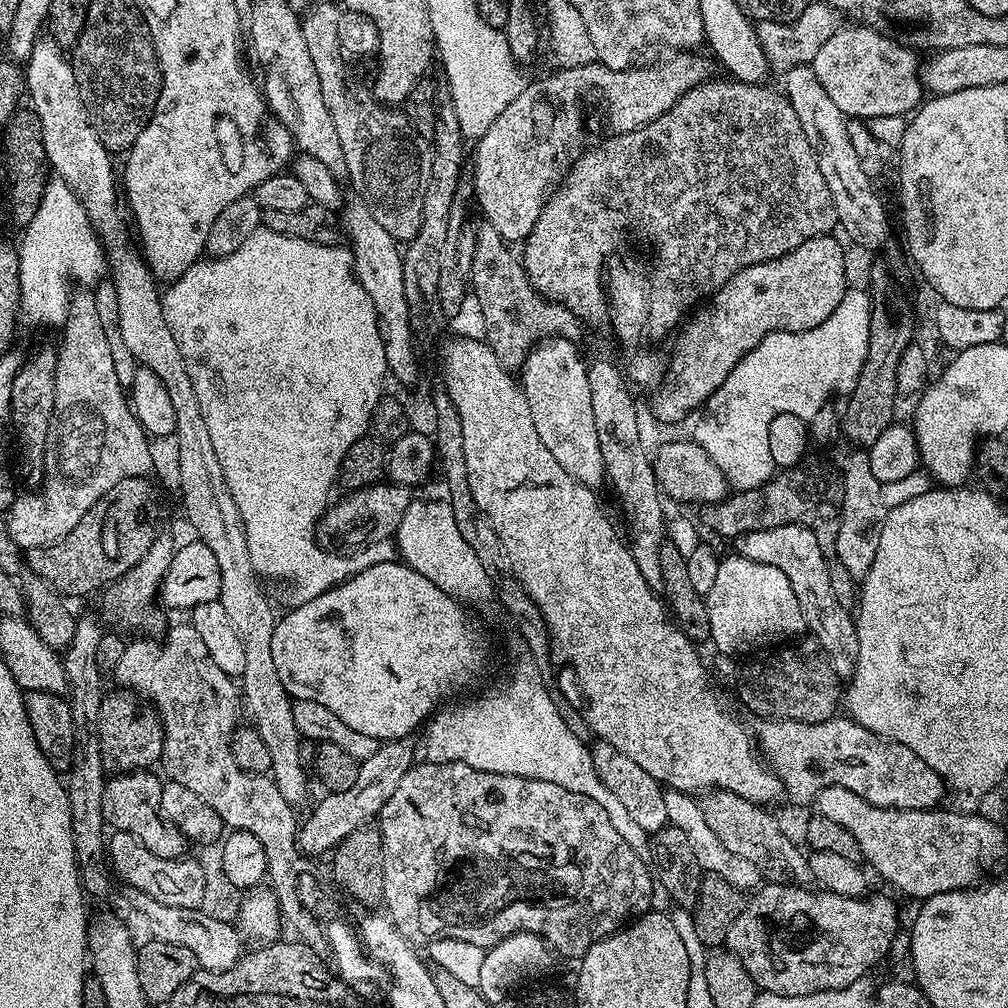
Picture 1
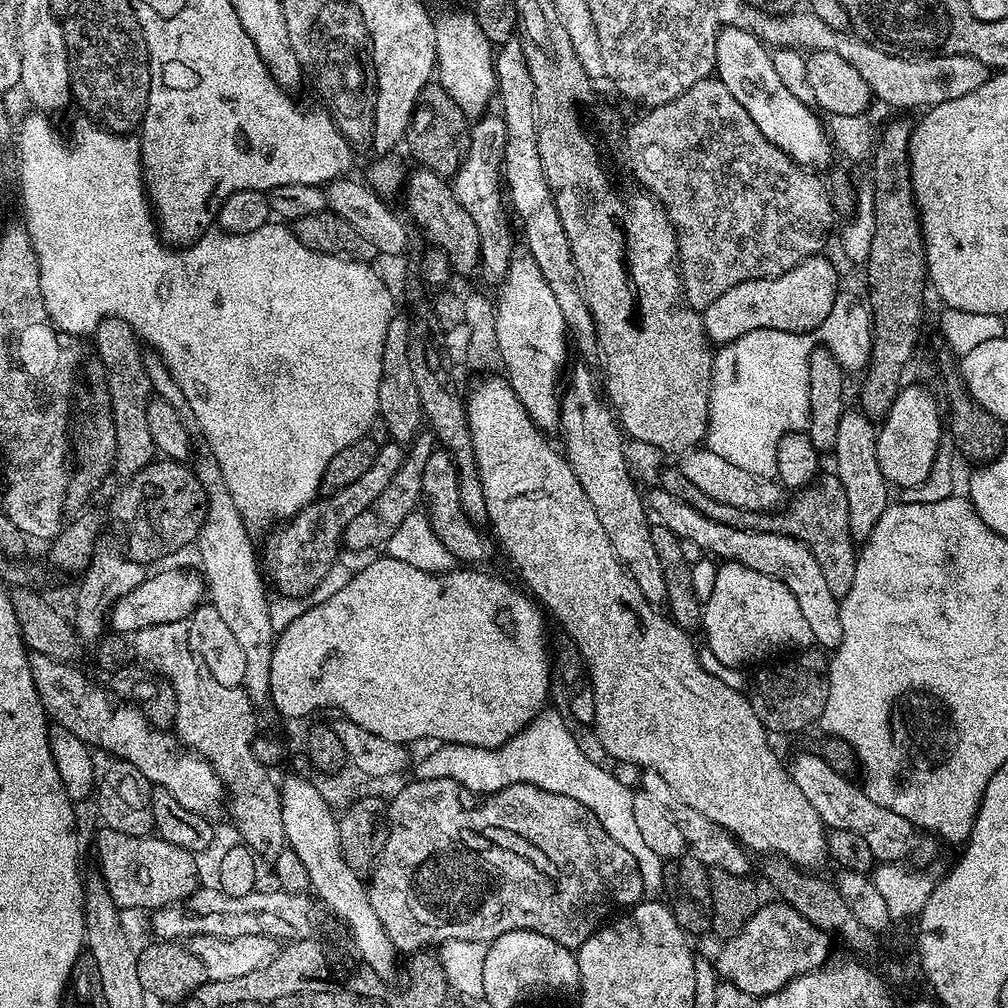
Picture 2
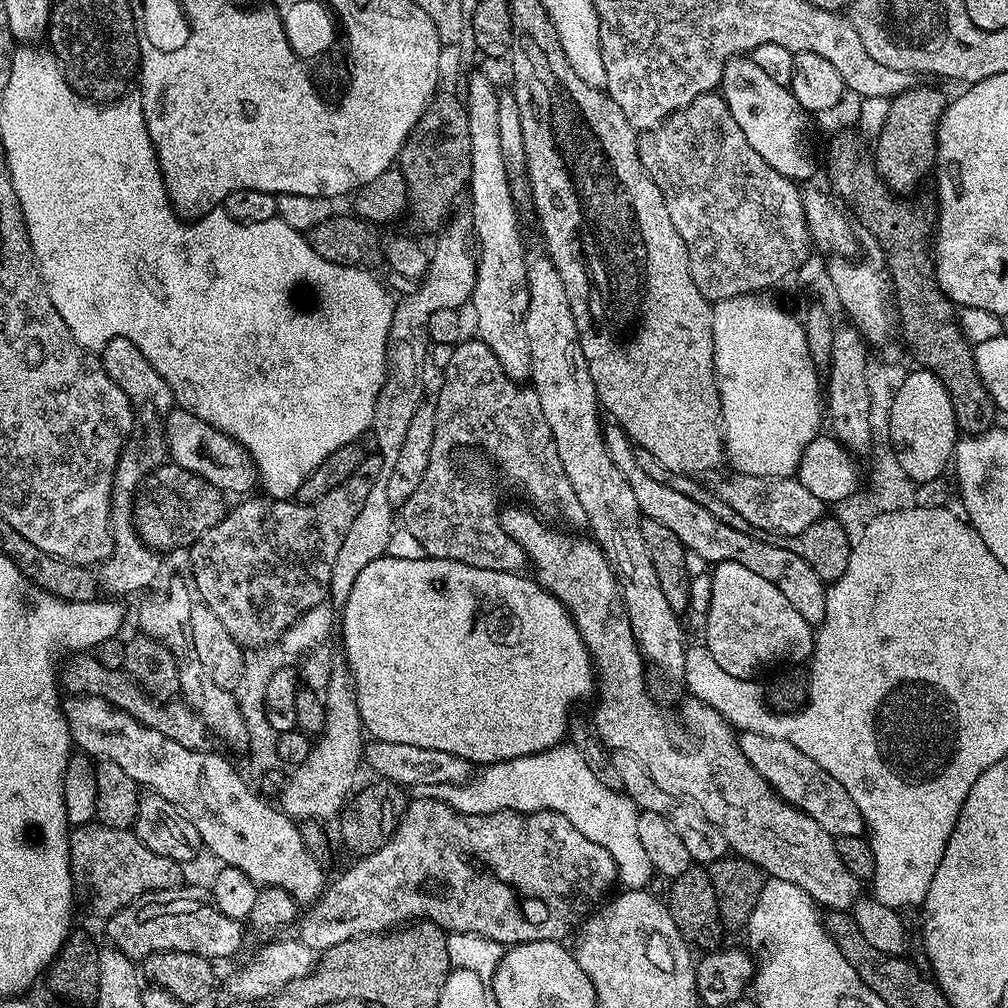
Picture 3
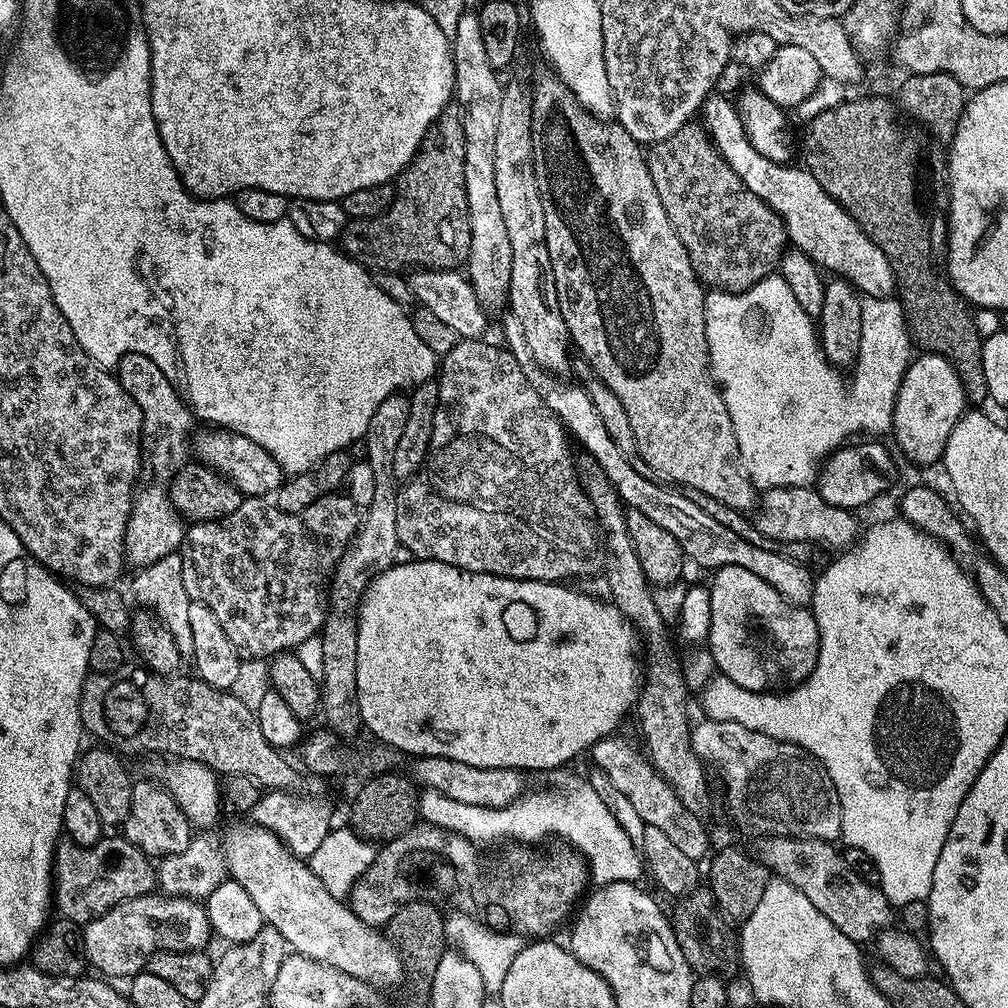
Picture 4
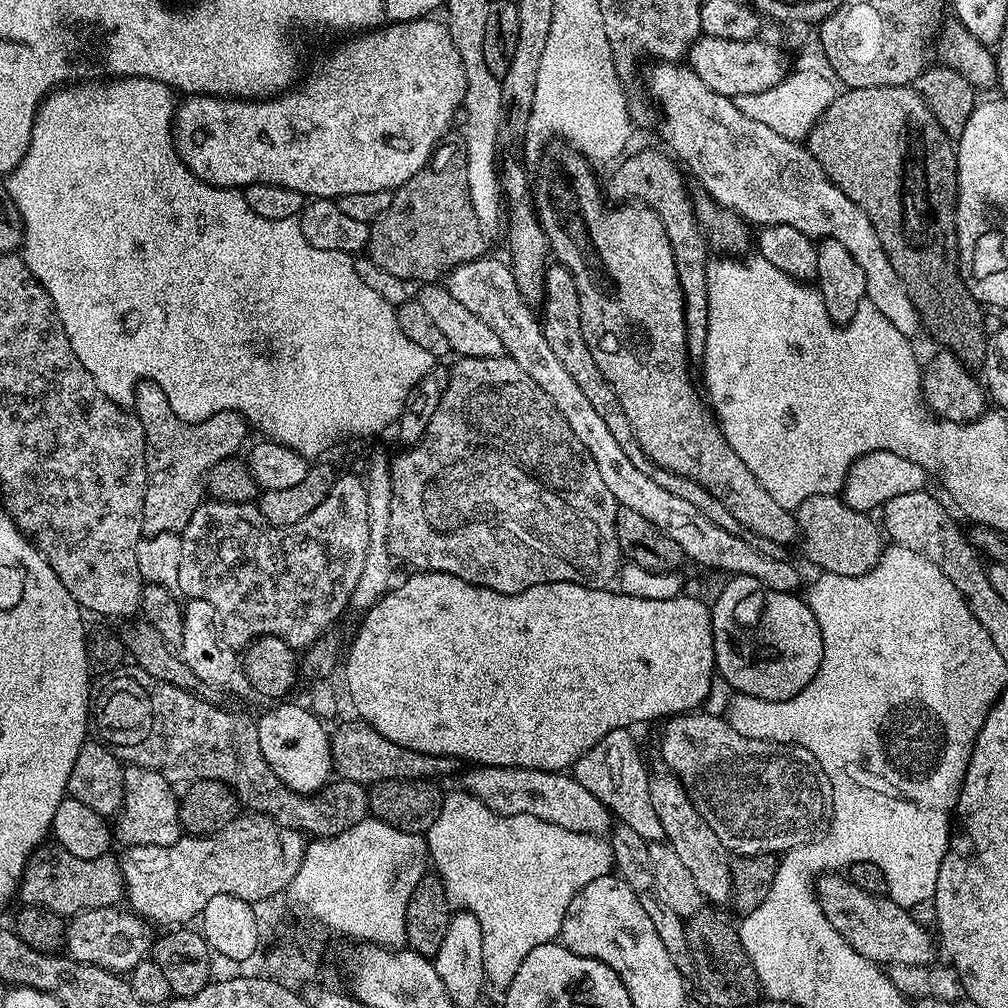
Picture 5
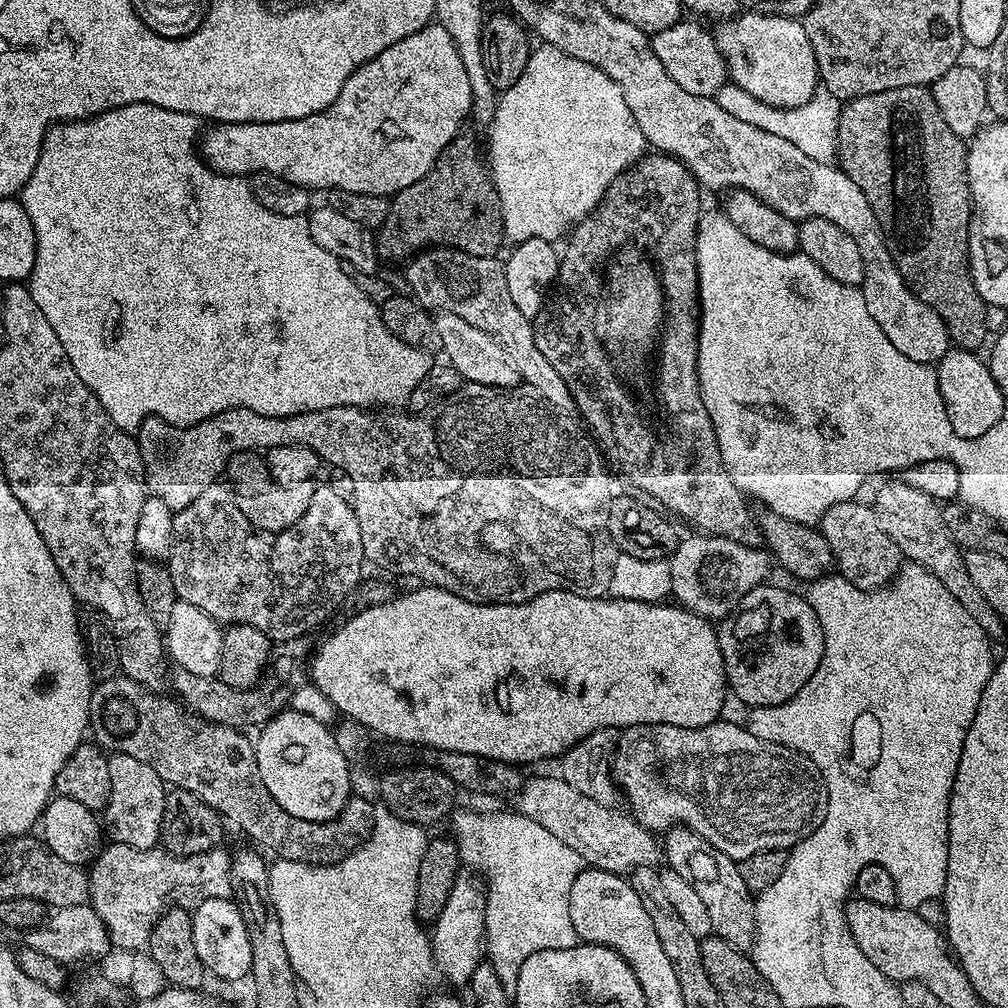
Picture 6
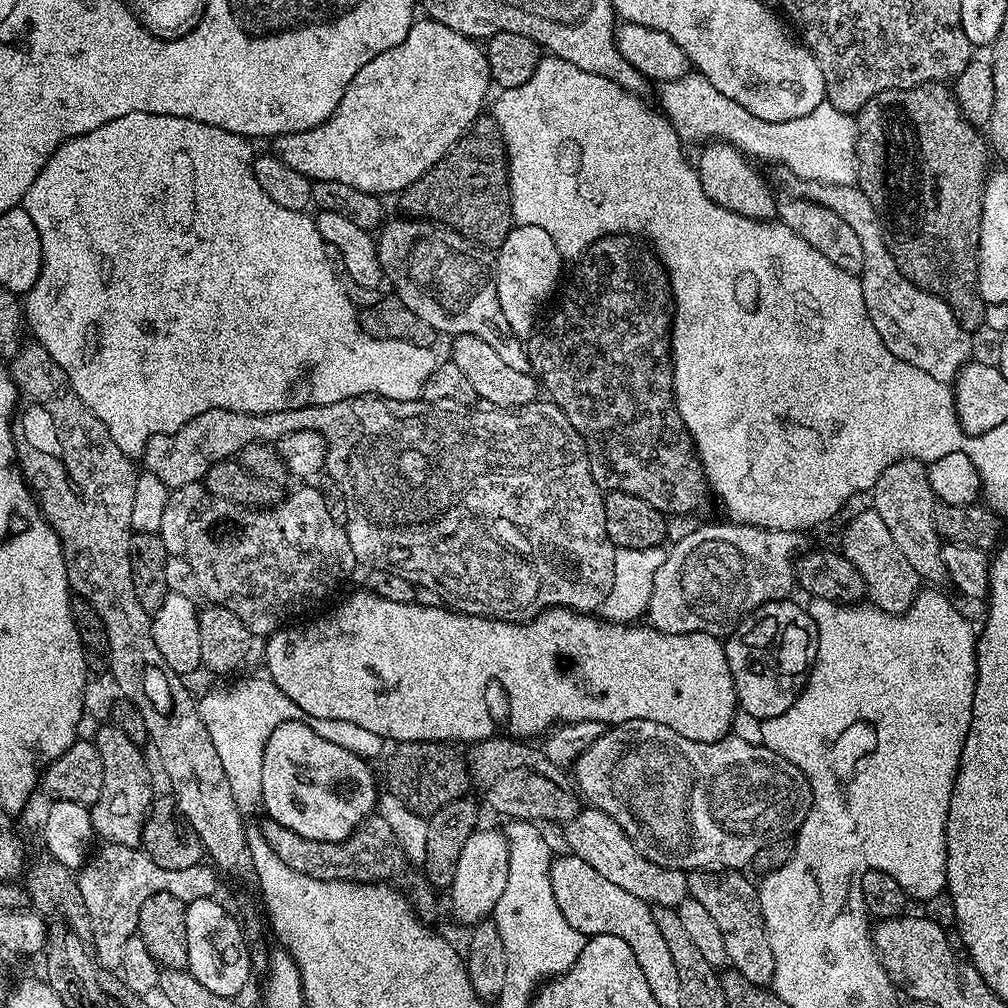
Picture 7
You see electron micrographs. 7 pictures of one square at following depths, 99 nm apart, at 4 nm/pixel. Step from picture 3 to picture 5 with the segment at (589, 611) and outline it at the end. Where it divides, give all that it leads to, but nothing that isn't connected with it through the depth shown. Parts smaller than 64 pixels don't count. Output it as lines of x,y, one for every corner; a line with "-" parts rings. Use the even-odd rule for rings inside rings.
844,874
821,875
815,881
814,887
830,926
834,926
834,930
838,930
838,934
842,934
842,938
846,938
846,942
854,946
858,954
862,954
862,958
881,966
928,966
933,963
931,960
935,958
937,948
933,933
918,926
918,922
914,922
911,911
905,905
895,904
887,895
875,896
866,894
866,890
858,890
858,886
854,886
854,882

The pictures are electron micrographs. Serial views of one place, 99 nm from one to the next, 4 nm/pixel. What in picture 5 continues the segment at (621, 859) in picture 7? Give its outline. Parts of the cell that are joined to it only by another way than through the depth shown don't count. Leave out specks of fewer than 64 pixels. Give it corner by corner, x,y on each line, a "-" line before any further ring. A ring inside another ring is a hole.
472,766
467,770
469,772
464,776
463,791
475,796
485,808
498,816
533,816
571,832
604,834
613,827
614,816
608,807
598,802
598,798
594,798
586,786
579,784
575,775
533,768

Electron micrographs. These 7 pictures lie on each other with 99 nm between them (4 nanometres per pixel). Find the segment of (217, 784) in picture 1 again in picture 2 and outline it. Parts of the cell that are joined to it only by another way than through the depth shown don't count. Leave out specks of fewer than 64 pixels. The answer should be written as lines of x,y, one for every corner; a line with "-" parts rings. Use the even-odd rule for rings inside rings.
185,621
146,626
135,633
134,652
141,656
139,659
151,671
172,685
178,698
178,714
172,725
174,734
181,744
211,762
225,786
228,810
232,812
241,836
239,839
257,857
274,860
285,849
287,840
282,823
279,785
275,779
272,780
271,771
262,767
254,757
253,742
258,735
257,705
252,703
243,687
222,686
222,682
212,677
208,667
190,646

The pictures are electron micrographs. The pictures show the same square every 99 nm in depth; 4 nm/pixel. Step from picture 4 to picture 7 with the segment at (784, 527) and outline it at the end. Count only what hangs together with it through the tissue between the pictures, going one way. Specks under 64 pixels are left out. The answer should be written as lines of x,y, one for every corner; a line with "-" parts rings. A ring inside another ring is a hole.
860,512
845,526
842,551
854,566
854,570
862,574
867,599
873,605
876,603
880,612
902,616
912,609
916,595
922,591
921,578
914,566
910,566
910,561
902,555
902,550
898,550
890,530
886,530
886,522
882,522
882,518
878,518
876,512

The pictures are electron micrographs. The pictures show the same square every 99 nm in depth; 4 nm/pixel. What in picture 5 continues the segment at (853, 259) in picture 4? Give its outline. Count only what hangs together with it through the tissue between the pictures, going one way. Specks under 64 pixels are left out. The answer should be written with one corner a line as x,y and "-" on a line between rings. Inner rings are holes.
656,62
652,65
654,65
653,68
648,72
648,88
652,91
657,102
660,103
661,110
664,111
664,121
660,124
660,132
664,135
665,142
669,144
667,147
670,149
671,155
689,173
692,171
696,175
697,180
704,186
703,191
711,196
717,204
721,204
725,208
731,208
732,211
739,213
740,216
744,217
745,221
751,222
753,225
756,223
756,226
767,226
769,224
794,226
794,230
802,230
802,234
807,236
842,242
842,246
846,246
846,250
850,250
850,254
854,254
855,260
858,261
858,266
862,266
862,270
866,274
866,299
874,306
878,306
882,318
886,318
898,330
902,330
904,336
909,338
915,337
915,332
919,333
922,328
920,315
910,298
910,294
906,290
906,286
902,282
902,278
896,273
894,266
890,266
890,258
886,258
886,250
882,250
882,242
878,242
878,234
874,234
874,226
870,226
870,218
866,214
862,214
862,210
858,210
858,206
854,206
854,202
850,202
850,198
846,198
846,194
842,190
838,190
838,186
834,186
834,182
830,182
830,178
826,178
822,166
818,166
818,162
808,153
807,147
803,143
785,136
780,130
770,130
770,126
762,126
762,122
754,122
754,118
746,118
746,114
742,114
742,110
738,110
733,97
723,96
714,90
710,90
710,86
706,86
692,73
691,67
683,66
684,68
679,68
682,66
676,62

